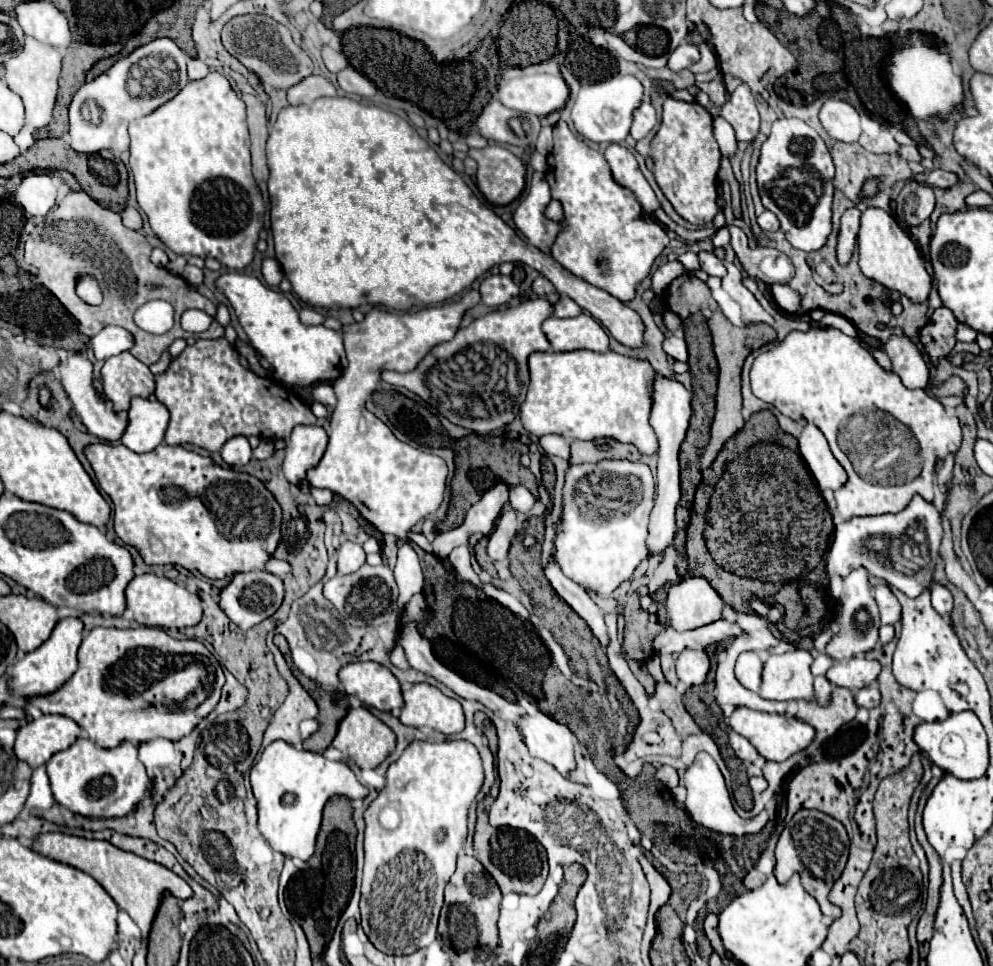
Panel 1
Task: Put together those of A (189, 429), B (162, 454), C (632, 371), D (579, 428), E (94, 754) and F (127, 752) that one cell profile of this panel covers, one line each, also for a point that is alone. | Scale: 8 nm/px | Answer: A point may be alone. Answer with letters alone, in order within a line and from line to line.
A
B
C D
E F

